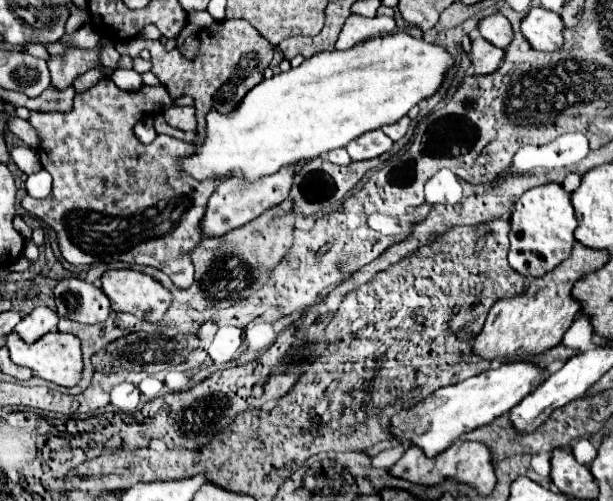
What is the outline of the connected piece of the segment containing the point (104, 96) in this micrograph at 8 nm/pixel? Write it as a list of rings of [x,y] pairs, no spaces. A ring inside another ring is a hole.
[[[106,78],[88,92],[76,94],[74,108],[68,114],[32,112],[28,122],[38,130],[42,138],[38,156],[42,160],[42,168],[52,174],[52,192],[44,200],[36,200],[26,194],[22,198],[22,208],[38,220],[46,222],[56,232],[56,242],[66,262],[82,266],[112,264],[120,260],[126,264],[162,270],[178,288],[188,288],[194,282],[194,266],[190,260],[190,252],[202,240],[200,218],[204,218],[206,202],[216,190],[216,186],[212,186],[212,180],[198,182],[184,170],[180,170],[180,158],[188,158],[196,152],[192,144],[165,134],[157,135],[152,144],[142,144],[134,136],[134,126],[138,120],[144,118],[146,112],[160,112],[172,102],[174,100],[170,98],[164,86],[144,86],[138,92],[126,92],[120,90],[110,78]]]

